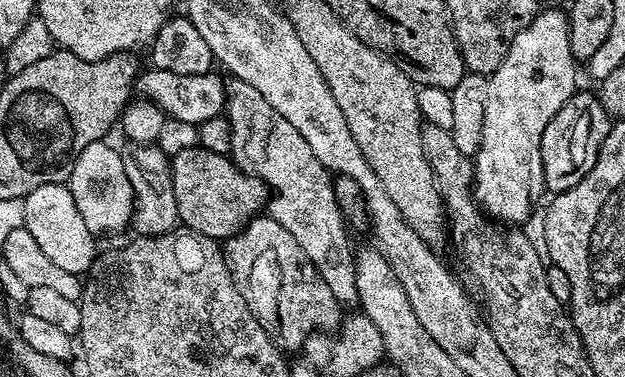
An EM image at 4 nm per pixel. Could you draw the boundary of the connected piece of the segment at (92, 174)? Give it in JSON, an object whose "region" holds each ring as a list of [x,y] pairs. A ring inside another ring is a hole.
{"region":[[[108,141],[91,143],[78,153],[72,175],[66,184],[72,191],[74,205],[82,213],[82,221],[93,233],[120,231],[127,228],[134,218],[134,192],[132,179],[124,172],[124,159]]]}

